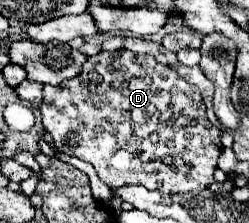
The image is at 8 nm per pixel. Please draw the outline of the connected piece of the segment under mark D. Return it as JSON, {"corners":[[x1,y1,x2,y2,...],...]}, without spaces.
{"corners":[[125,49,115,53,101,51,87,59,79,77,67,79,57,87,43,87,39,109,55,149,91,163,111,189,129,183,161,193,185,193,201,191,213,183,213,171,221,153,221,131,207,119,199,89,149,55,135,55]]}

